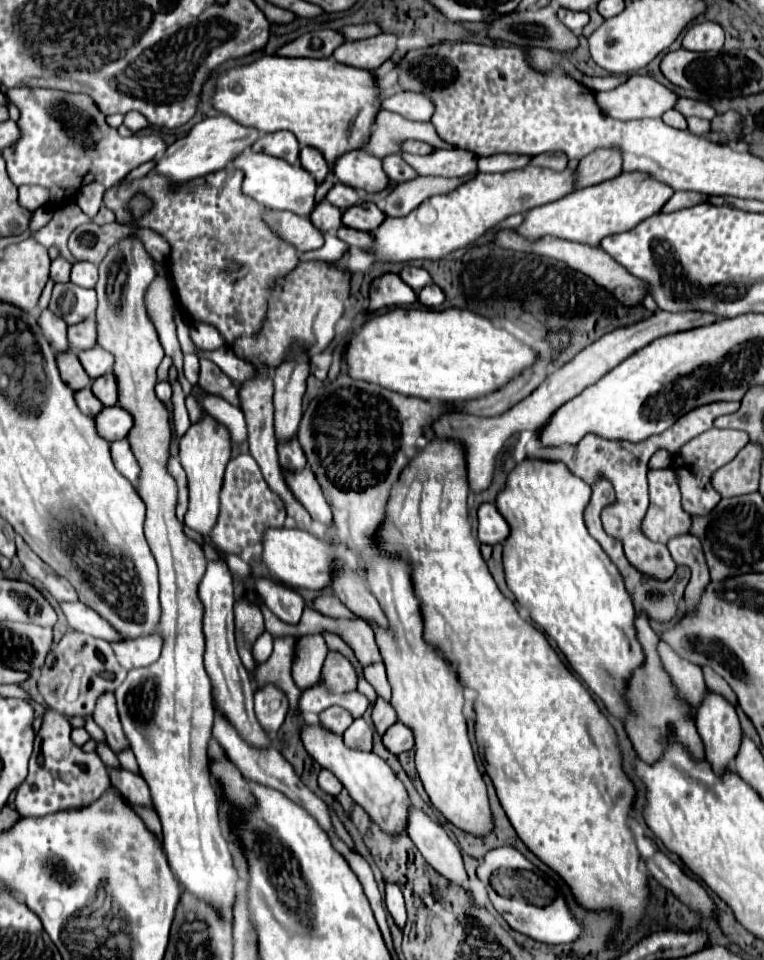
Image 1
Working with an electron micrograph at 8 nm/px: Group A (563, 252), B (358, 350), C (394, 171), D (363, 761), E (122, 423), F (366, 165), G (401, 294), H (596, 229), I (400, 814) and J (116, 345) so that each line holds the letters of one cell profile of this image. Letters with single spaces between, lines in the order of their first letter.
A
B
C
D I
E
F
G
H
J

